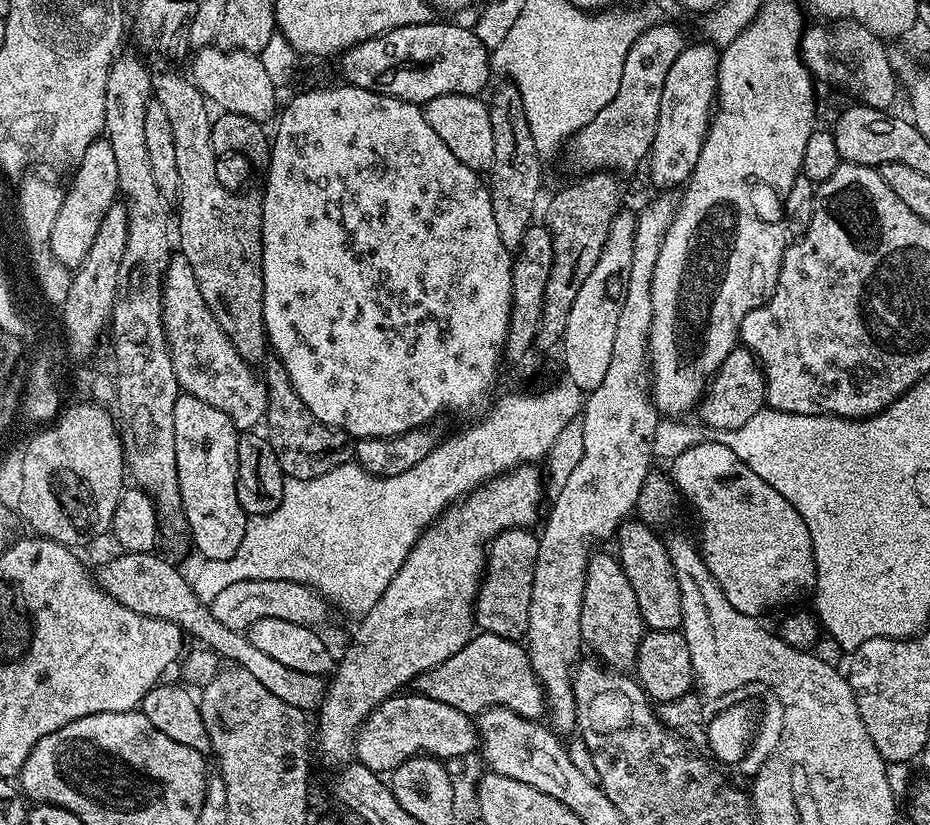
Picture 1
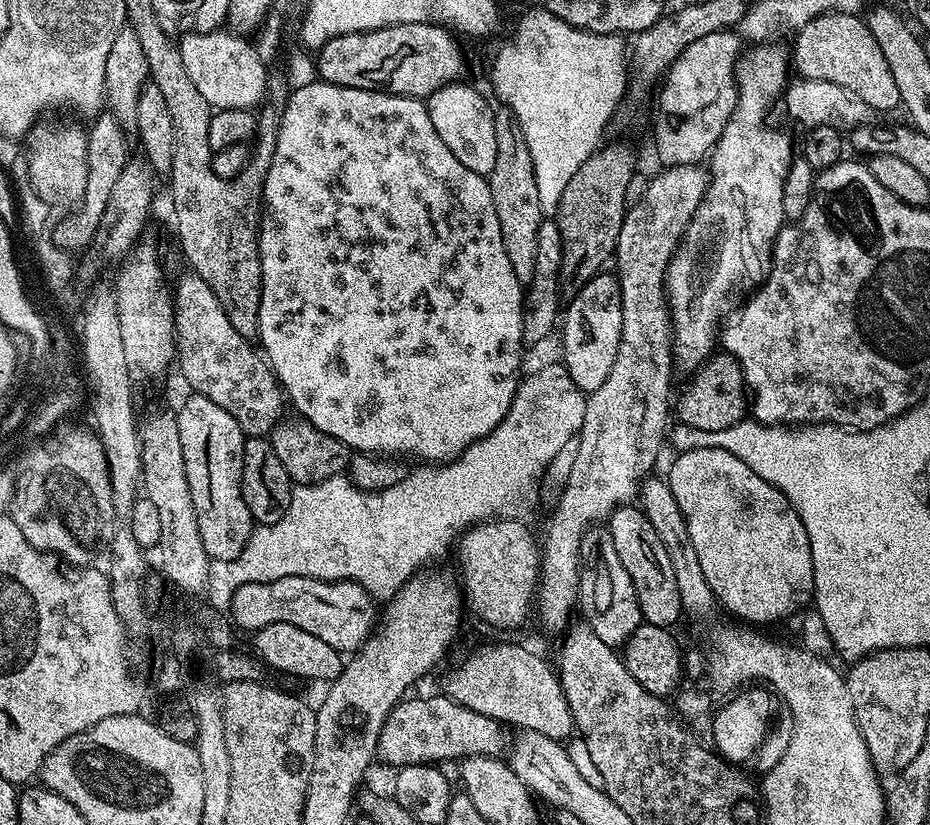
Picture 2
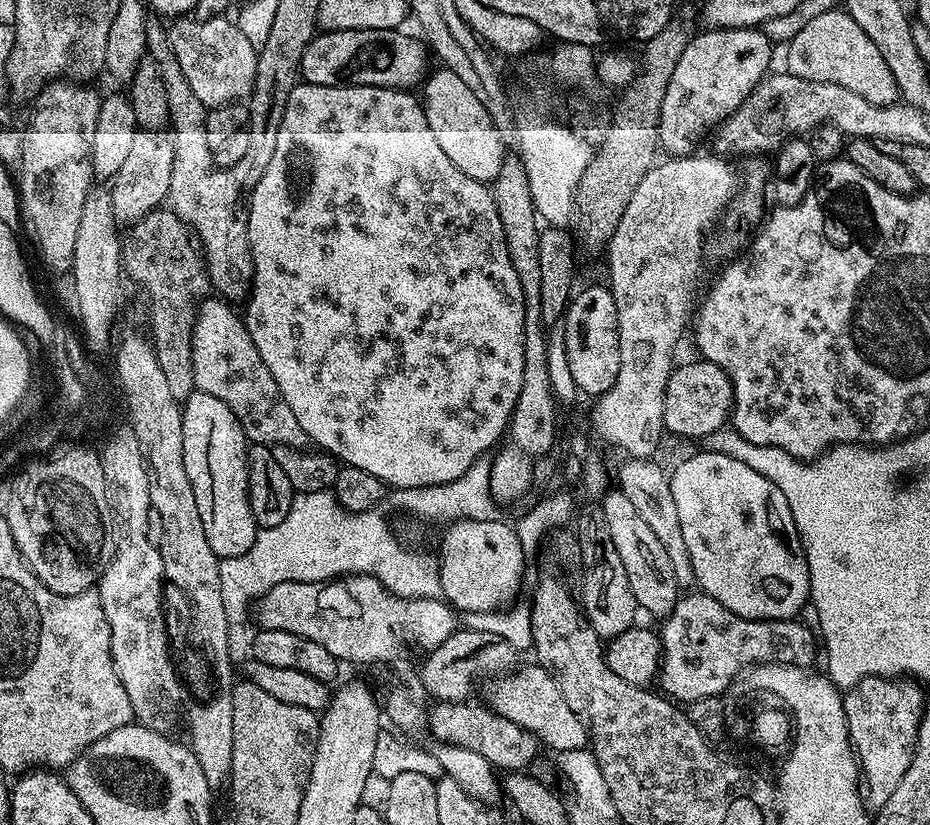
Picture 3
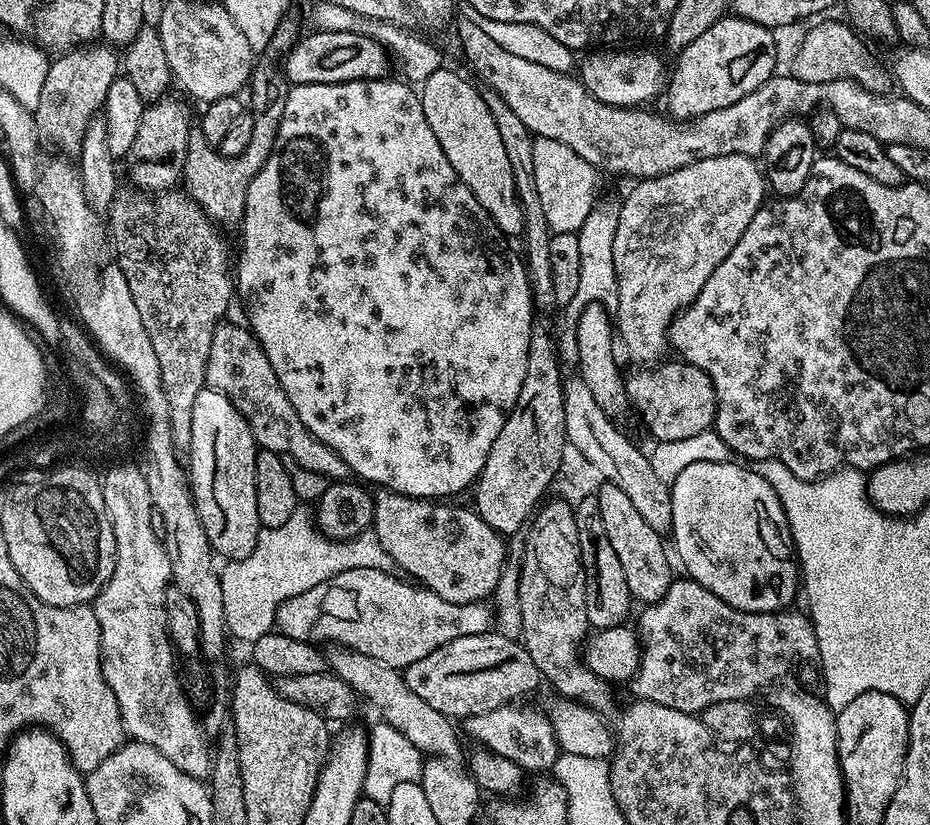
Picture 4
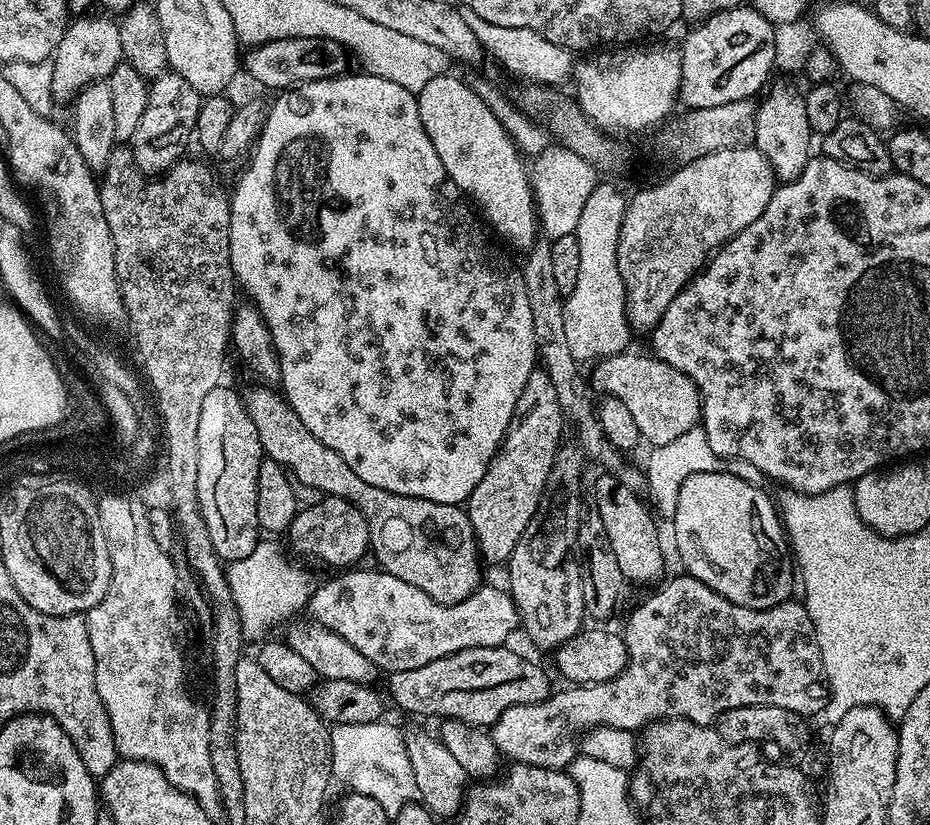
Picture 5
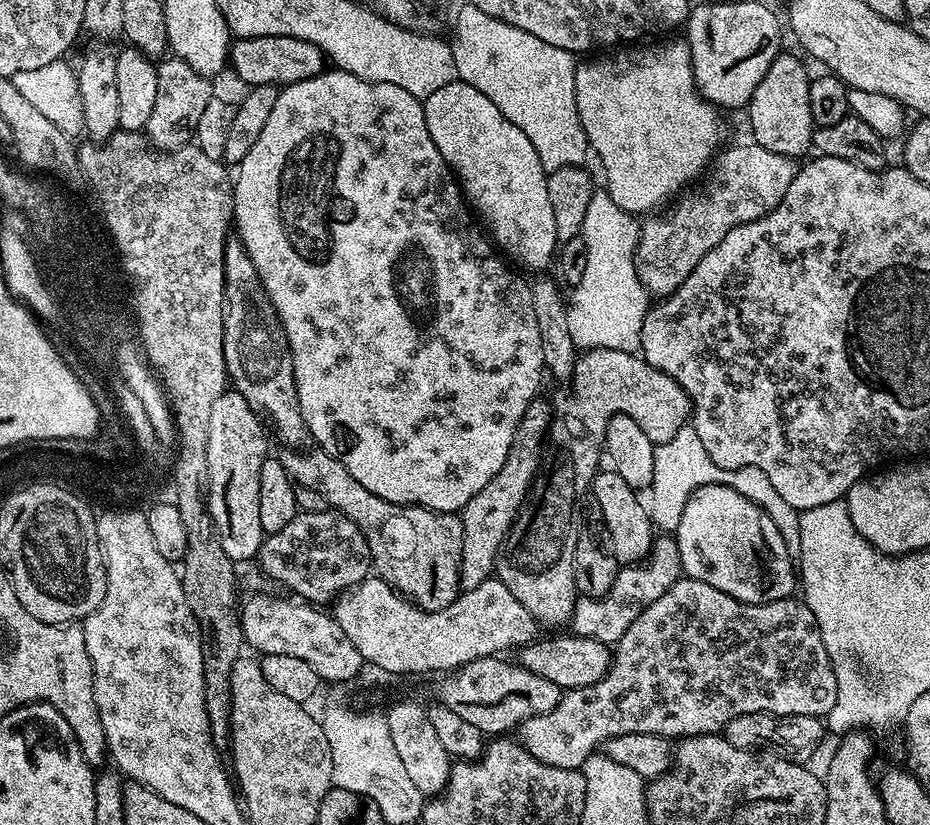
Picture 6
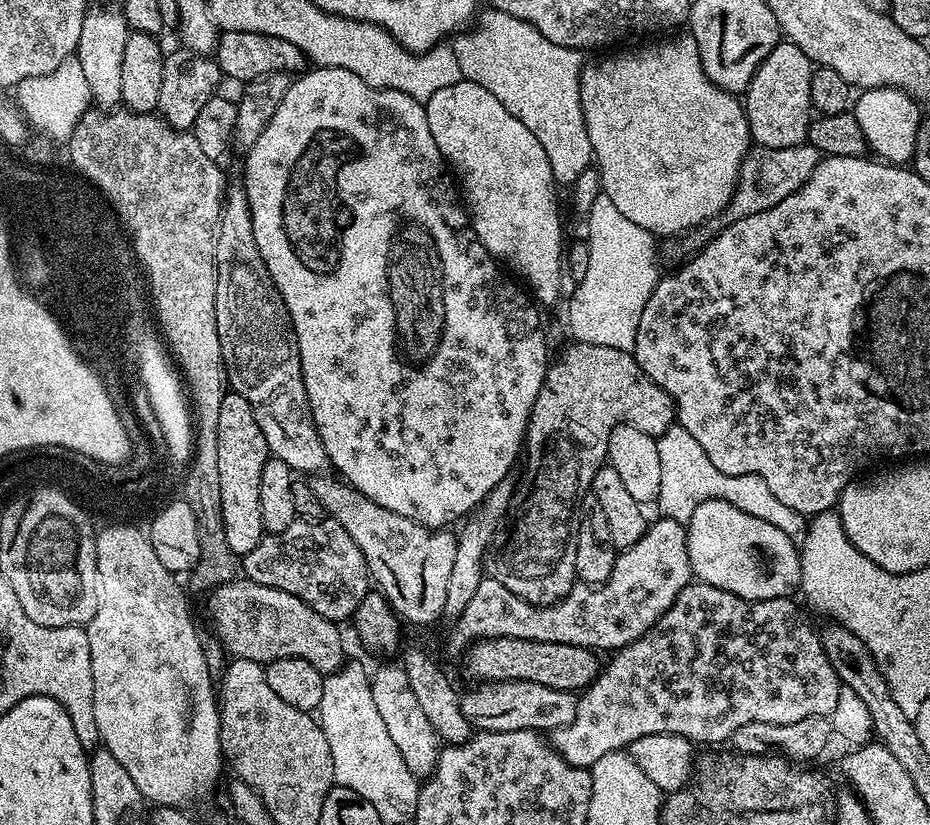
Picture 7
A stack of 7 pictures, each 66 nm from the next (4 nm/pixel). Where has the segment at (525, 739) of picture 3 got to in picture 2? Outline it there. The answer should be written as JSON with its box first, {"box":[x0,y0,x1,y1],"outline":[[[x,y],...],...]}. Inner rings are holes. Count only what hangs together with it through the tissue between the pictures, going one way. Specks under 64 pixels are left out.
{"box":[376,695,510,770],"outline":[[[446,695],[428,696],[425,700],[405,698],[393,706],[386,718],[376,742],[376,756],[393,764],[396,770],[408,764],[433,765],[444,759],[459,762],[468,756],[500,758],[510,744],[510,736],[508,740],[504,732],[507,732],[505,725],[499,720],[478,714],[478,710],[470,710]]]}

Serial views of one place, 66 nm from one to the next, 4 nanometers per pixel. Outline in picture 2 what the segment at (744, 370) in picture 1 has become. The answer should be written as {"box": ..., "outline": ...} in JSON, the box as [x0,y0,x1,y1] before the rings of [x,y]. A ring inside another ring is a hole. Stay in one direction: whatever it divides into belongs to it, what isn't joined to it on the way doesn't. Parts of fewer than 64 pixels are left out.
{"box":[679,354,750,430],"outline":[[[713,354],[691,373],[688,385],[680,396],[679,423],[698,430],[726,430],[742,419],[750,408],[750,393],[744,382],[742,366],[733,356]]]}

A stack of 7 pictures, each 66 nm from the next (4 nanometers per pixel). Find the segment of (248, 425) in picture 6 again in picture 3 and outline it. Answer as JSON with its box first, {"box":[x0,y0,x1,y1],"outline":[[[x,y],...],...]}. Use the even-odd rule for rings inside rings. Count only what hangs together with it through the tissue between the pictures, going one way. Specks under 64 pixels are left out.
{"box":[182,391,258,558],"outline":[[[192,391],[182,404],[182,454],[190,486],[194,486],[194,499],[198,501],[198,514],[206,530],[206,542],[217,558],[239,558],[254,546],[258,525],[248,501],[248,439],[244,437],[238,418],[214,394]]]}

